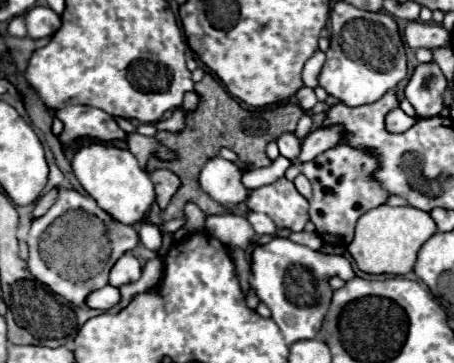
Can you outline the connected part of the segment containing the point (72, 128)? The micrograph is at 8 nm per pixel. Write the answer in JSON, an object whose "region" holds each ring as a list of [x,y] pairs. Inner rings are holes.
{"region":[[[67,105],[57,109],[55,117],[63,121],[63,131],[57,135],[63,149],[73,147],[79,139],[97,139],[101,143],[127,139],[127,133],[117,125],[115,117],[97,107]]]}

